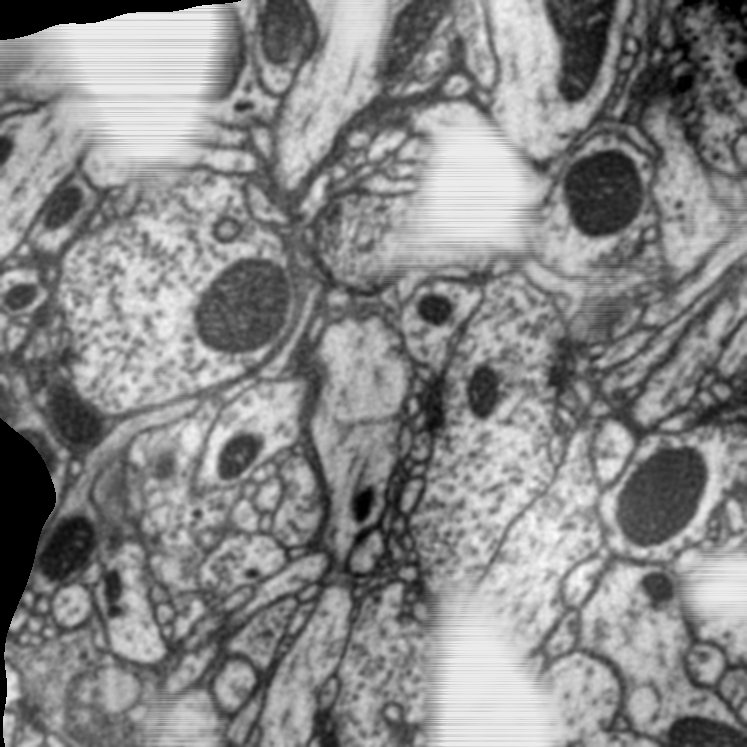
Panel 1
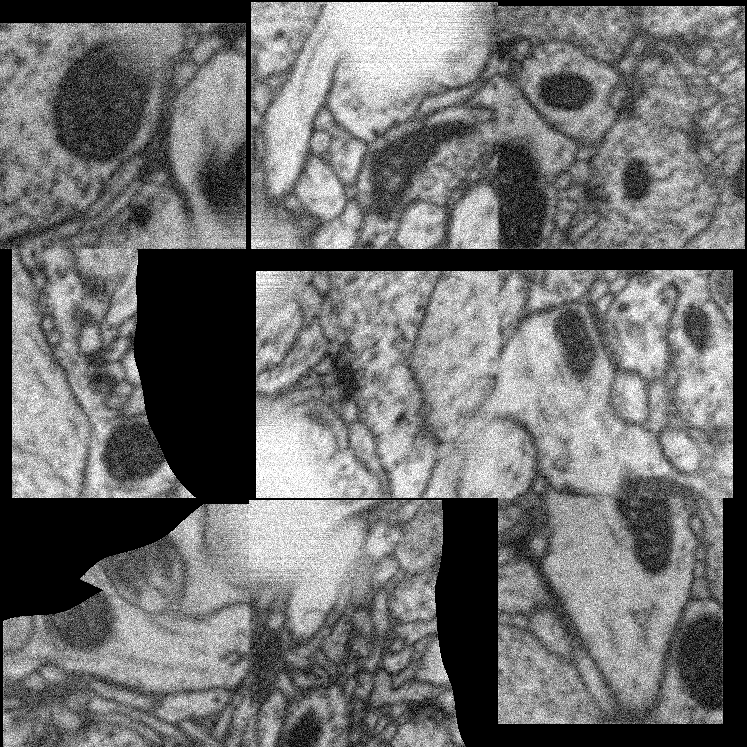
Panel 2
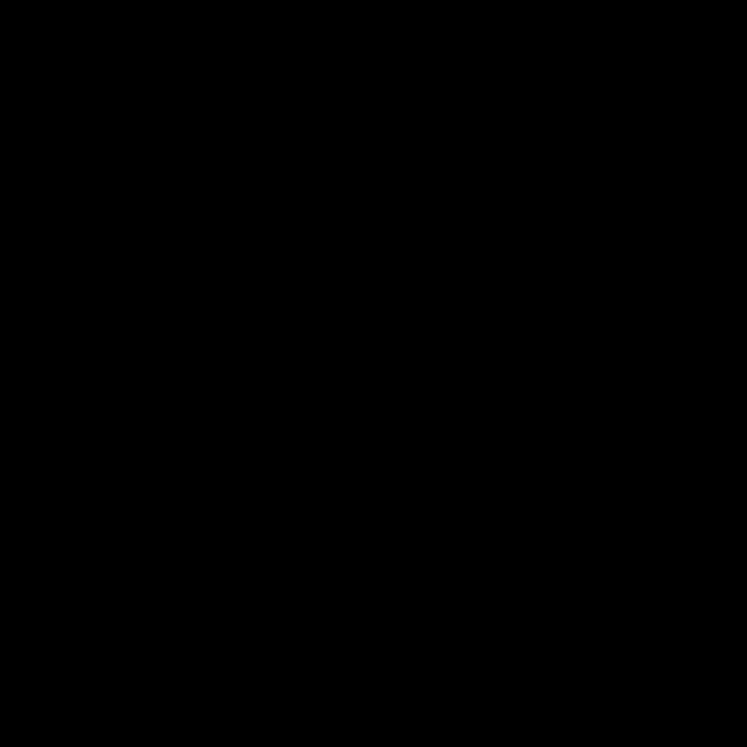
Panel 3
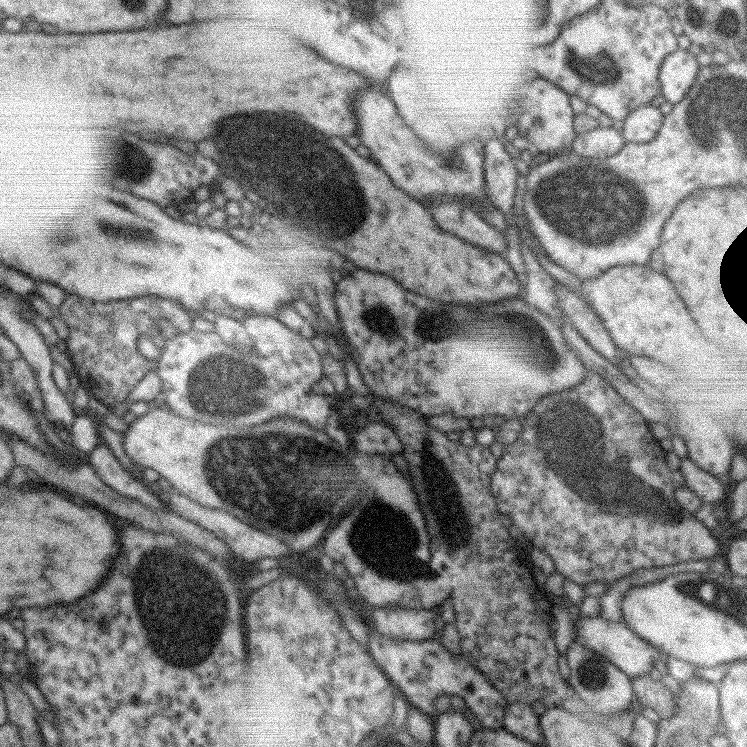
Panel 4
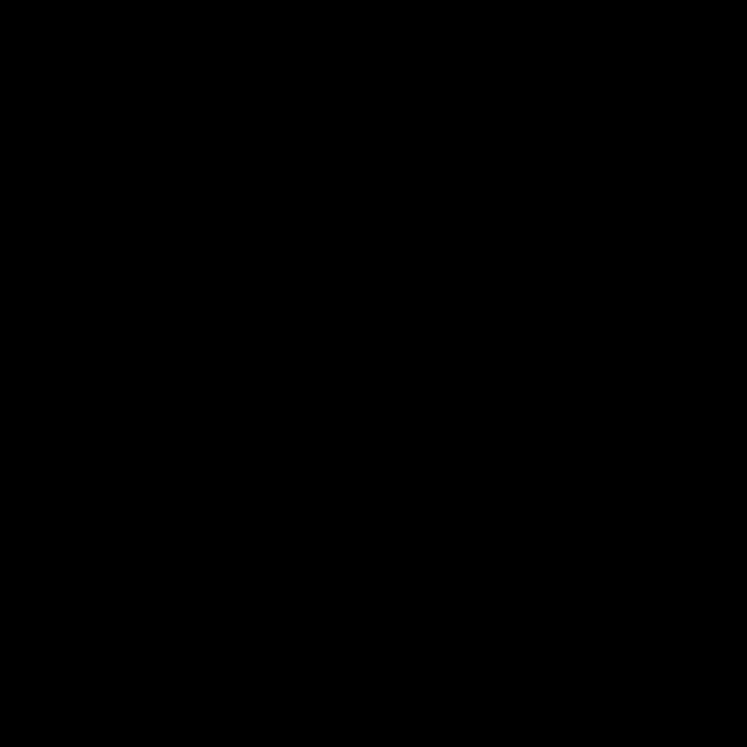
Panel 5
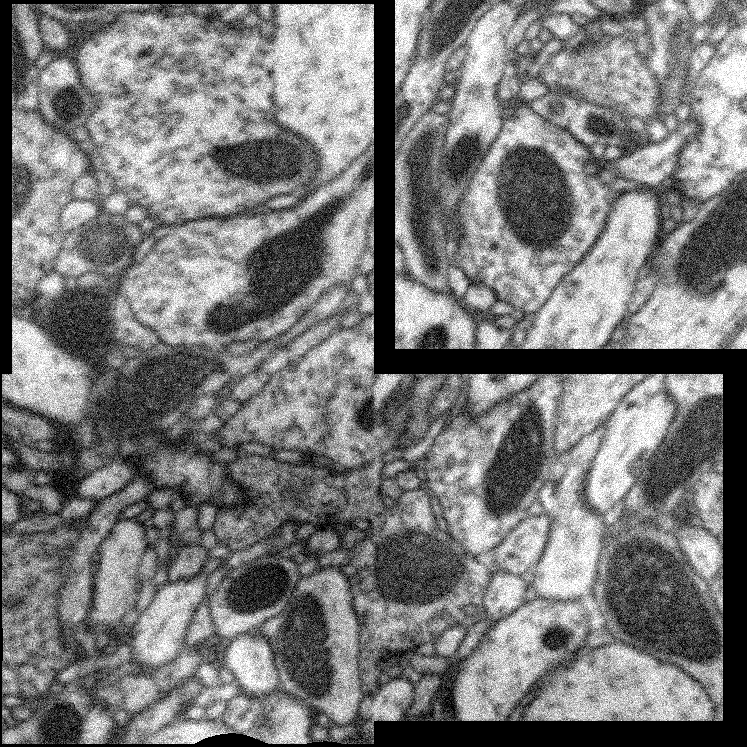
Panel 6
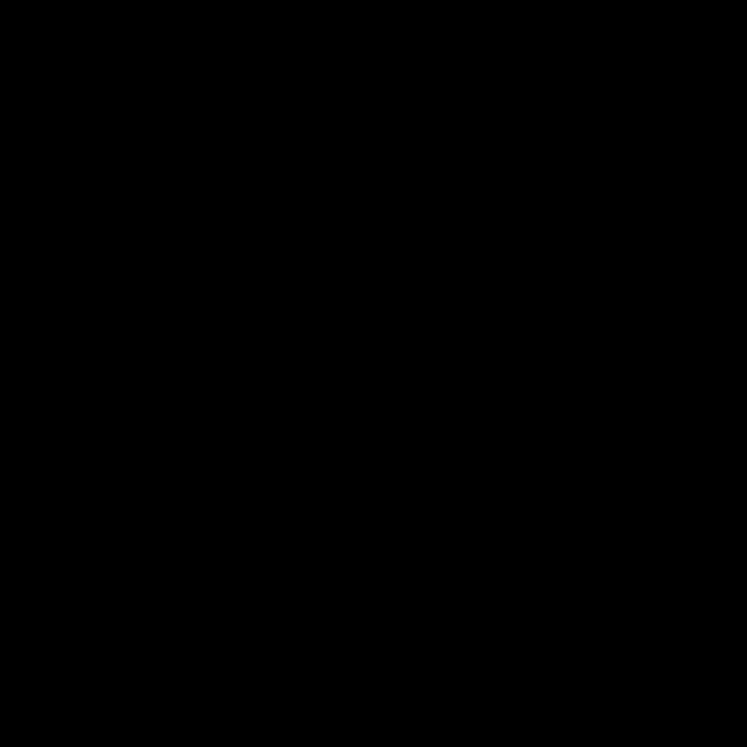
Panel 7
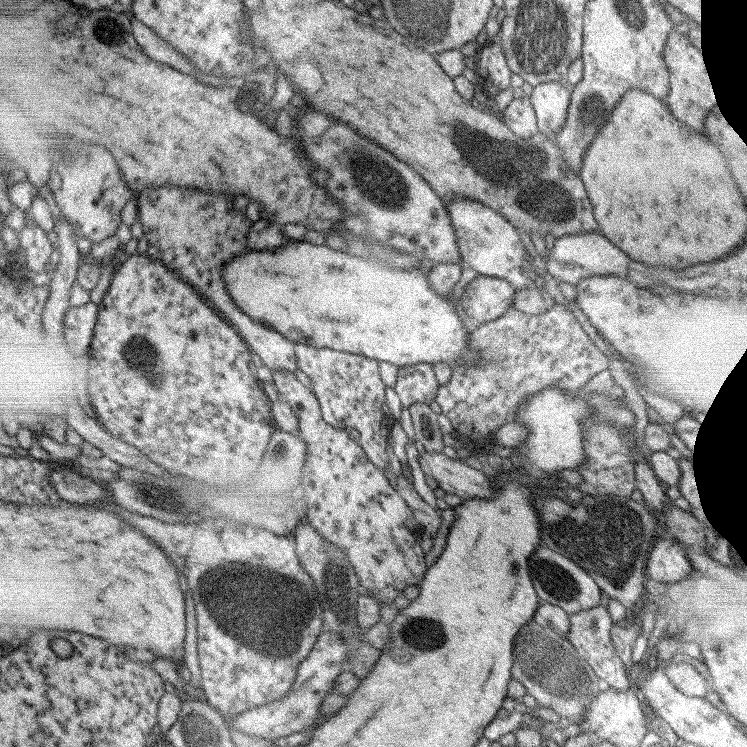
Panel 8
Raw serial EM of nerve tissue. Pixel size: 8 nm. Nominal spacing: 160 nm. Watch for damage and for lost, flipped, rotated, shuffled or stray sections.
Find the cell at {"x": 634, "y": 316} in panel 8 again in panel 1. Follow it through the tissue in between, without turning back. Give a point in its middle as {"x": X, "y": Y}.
{"x": 576, "y": 694}

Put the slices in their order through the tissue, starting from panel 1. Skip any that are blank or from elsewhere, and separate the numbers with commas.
1, 2, 4, 6, 8

